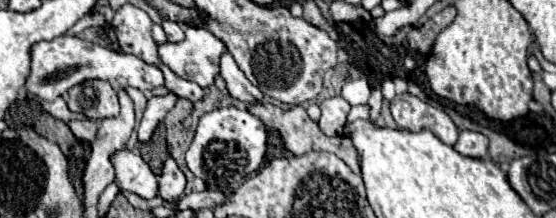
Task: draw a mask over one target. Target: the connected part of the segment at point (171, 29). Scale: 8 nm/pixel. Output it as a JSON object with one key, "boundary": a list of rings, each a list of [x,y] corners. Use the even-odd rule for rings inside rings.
{"boundary":[[[164,19],[164,21],[162,21],[162,29],[166,31],[168,41],[182,41],[182,39],[186,37],[184,31],[180,29],[180,25],[174,23],[174,21],[170,21],[170,19]]]}

